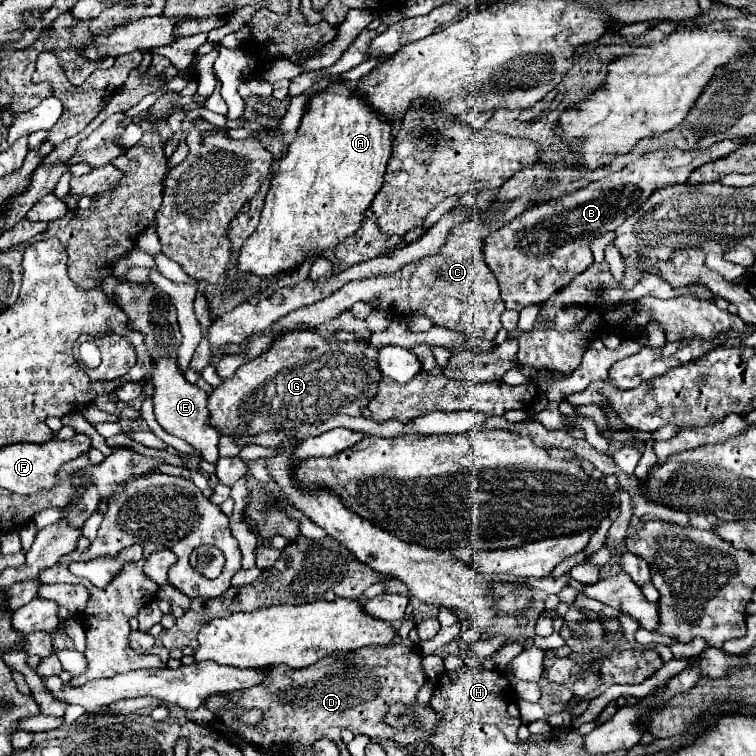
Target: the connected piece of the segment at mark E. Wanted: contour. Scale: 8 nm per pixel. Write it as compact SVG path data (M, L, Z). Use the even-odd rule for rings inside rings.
M122 280L116 286L116 298L118 298L118 306L128 316L128 328L134 332L140 332L144 336L144 344L150 352L150 358L154 364L150 380L154 384L154 414L156 414L158 424L168 434L174 434L174 436L186 440L196 450L200 450L204 460L216 462L220 434L216 432L216 428L208 426L206 392L198 384L188 382L178 366L178 348L182 344L182 334L178 330L176 308L174 308L170 296L152 282L134 284L134 282Z

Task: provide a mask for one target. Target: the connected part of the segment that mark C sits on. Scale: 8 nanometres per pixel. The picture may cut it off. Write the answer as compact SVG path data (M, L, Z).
M474 218L462 226L456 226L450 232L448 242L444 244L440 254L428 256L424 260L416 260L416 262L404 266L400 272L394 272L388 276L372 276L372 278L348 282L332 296L328 296L316 304L298 308L296 312L284 316L284 320L278 320L274 324L274 328L268 328L260 334L254 332L248 338L248 352L224 356L216 364L218 376L220 378L232 376L232 372L236 372L236 368L240 364L244 364L244 360L248 360L248 356L258 356L260 352L264 352L264 348L268 348L268 340L272 340L272 336L276 336L276 332L288 332L288 328L300 328L300 326L314 328L314 326L326 324L328 320L332 320L336 314L350 308L358 300L380 298L382 300L380 308L396 310L402 314L424 314L430 320L434 320L434 324L446 326L456 332L468 332L476 338L492 340L496 336L496 332L502 328L500 314L504 312L504 304L500 298L498 282L496 282L494 274L490 272L490 268L486 266L484 254L482 254L482 240L486 238L488 228L492 228L492 224L482 226L480 220Z

